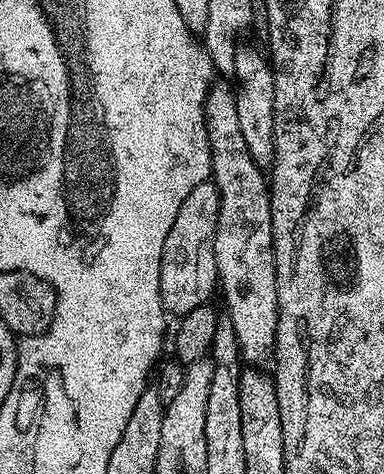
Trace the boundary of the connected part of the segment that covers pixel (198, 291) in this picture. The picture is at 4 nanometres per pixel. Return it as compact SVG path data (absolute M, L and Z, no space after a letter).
M207 180L199 183L199 187L195 187L187 199L183 199L183 207L179 207L175 223L171 223L171 227L165 231L167 243L163 243L159 267L159 295L162 305L170 314L184 315L187 311L195 311L195 307L206 304L209 296L218 288L215 263L215 227L218 219L217 186L212 180Z

